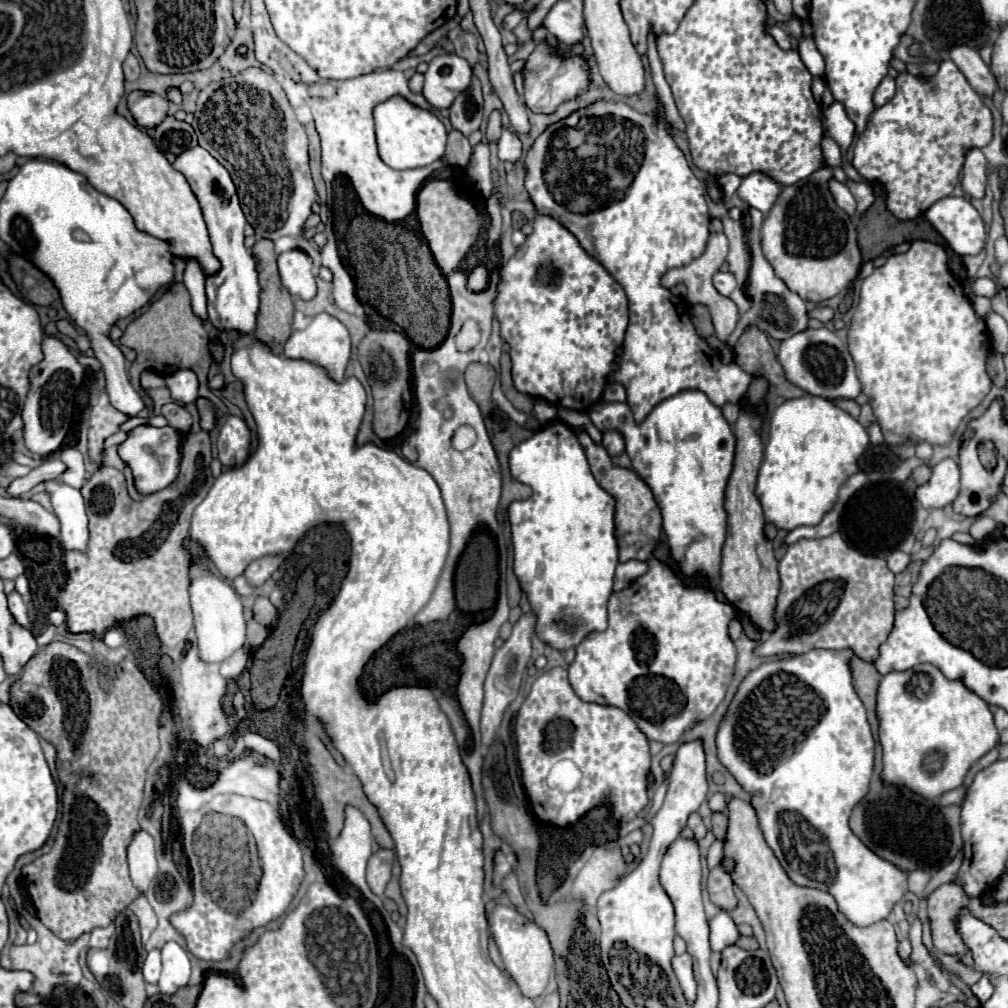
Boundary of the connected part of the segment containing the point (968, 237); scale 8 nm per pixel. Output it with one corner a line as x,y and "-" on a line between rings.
946,196
934,202
924,216
960,256
974,256
984,248
986,228
976,208
966,198

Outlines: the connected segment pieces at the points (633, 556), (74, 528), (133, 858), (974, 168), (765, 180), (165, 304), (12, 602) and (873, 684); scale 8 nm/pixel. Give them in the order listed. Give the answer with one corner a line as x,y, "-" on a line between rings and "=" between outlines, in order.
578,434
578,440
588,456
592,474
596,476
596,482
610,494
616,498
616,538
620,544
620,562
626,560
648,560
656,548
656,542
662,534
662,516
660,516
660,508
650,492
650,488
644,484
644,480
630,468
622,468
622,466
614,466
610,464
610,456
608,452
592,442
592,438
588,434
=
46,482
46,492
52,498
54,514
62,526
62,547
72,552
84,552
88,548
88,516
80,490
62,482
=
136,830
128,846
130,878
140,892
146,892
150,882
158,876
158,864
154,856
154,838
146,830
=
968,148
964,160
964,178
962,188
972,198
982,198
986,188
986,158
980,148
=
752,172
742,178
738,194
744,202
748,202
750,206
766,214
772,208
772,204
776,202
780,190
782,190
782,184
776,182
772,176
764,172
=
174,282
150,308
128,324
120,342
136,350
136,360
130,368
130,378
136,384
140,372
150,368
158,374
172,374
178,368
190,368
196,372
202,386
208,386
210,370
210,352
208,352
208,330
204,322
192,312
190,294
182,282
=
12,592
12,594
8,596
8,610
10,610
10,614
14,616
16,624
20,624
20,626
26,628
26,630
32,630
32,622
30,622
30,618
28,618
28,608
26,608
26,604
22,602
22,598
20,598
16,592
=
854,656
850,660
850,672
852,672
854,688
866,706
866,714
868,714
868,722
872,726
872,732
876,734
878,720
876,720
874,708
876,708
876,690
878,690
882,676
880,676
880,672
876,672
876,666
872,662
860,660
858,656

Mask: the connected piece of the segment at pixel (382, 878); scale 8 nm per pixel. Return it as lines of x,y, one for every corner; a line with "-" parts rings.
380,848
378,852
374,852
368,860
368,870
366,870
366,878
368,878
368,886
376,896
382,896
388,880
390,880
390,872
392,872
392,862
394,862
394,850
384,850

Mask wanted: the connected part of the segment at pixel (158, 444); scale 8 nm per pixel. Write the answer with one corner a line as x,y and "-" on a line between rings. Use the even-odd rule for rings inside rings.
140,424
128,432
128,438
118,446
118,456
120,460
132,470
134,476
134,486
140,494
148,496
154,492
160,492
162,488
170,486
178,474
180,468
181,437
170,426
150,426
150,424

